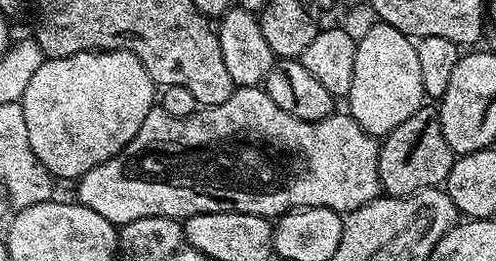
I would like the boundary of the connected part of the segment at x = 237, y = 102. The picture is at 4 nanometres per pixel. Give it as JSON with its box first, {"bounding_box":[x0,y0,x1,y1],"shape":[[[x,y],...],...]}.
{"bounding_box":[75,86,382,228],"shape":[[[239,86],[234,89],[232,96],[223,100],[223,104],[199,108],[191,116],[182,118],[167,116],[167,112],[163,112],[159,108],[147,112],[147,120],[143,120],[143,128],[139,128],[139,132],[135,132],[131,141],[118,154],[111,156],[111,160],[91,168],[91,172],[84,174],[76,183],[75,198],[82,206],[91,208],[91,212],[99,212],[99,216],[103,216],[103,220],[112,222],[118,228],[151,216],[184,220],[207,212],[239,212],[276,220],[288,210],[301,210],[304,206],[307,208],[331,208],[344,216],[351,210],[358,210],[361,206],[367,205],[382,193],[379,180],[380,151],[378,139],[363,128],[359,128],[357,121],[349,117],[348,113],[334,112],[328,114],[323,120],[314,122],[299,120],[295,116],[283,112],[283,108],[279,108],[279,104],[275,104],[275,100],[271,100],[271,96],[267,96],[267,92],[261,86]]]}

